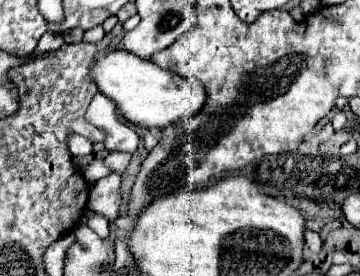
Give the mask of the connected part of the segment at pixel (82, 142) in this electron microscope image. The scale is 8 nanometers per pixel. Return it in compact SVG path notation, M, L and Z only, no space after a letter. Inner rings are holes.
M71 136L71 142L69 142L69 148L71 148L71 154L73 156L83 156L83 154L91 154L91 142L81 138L81 136Z

